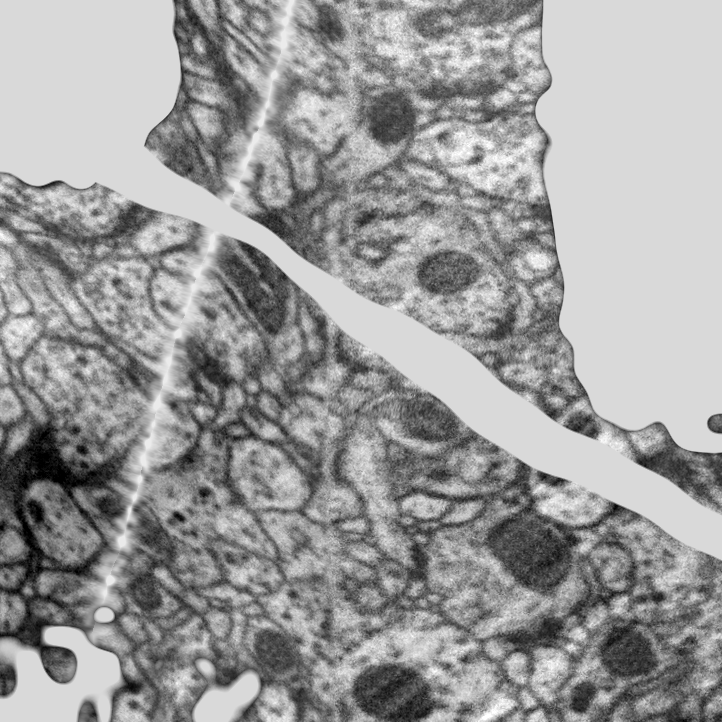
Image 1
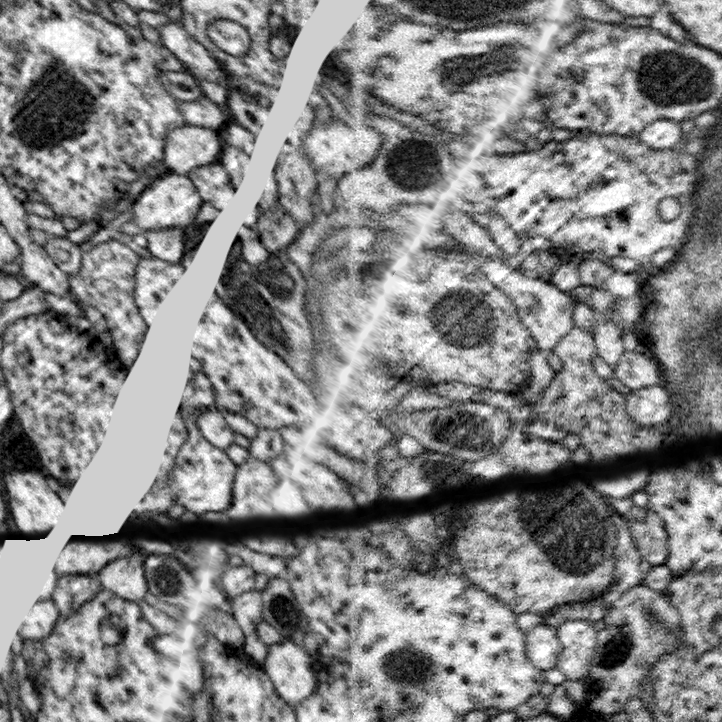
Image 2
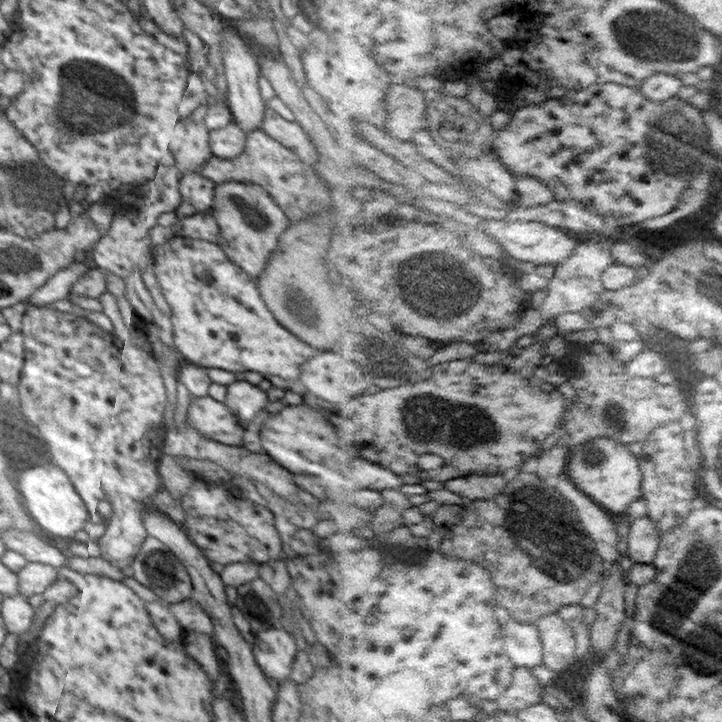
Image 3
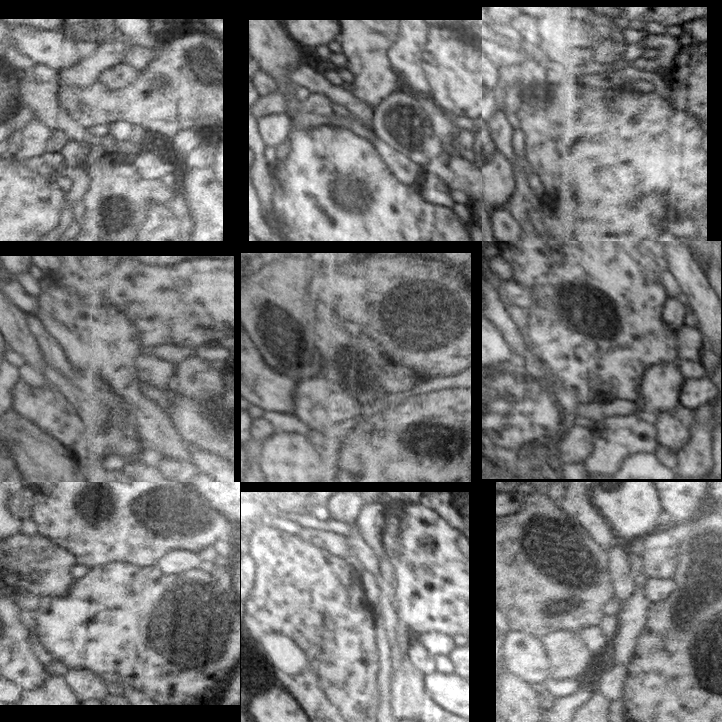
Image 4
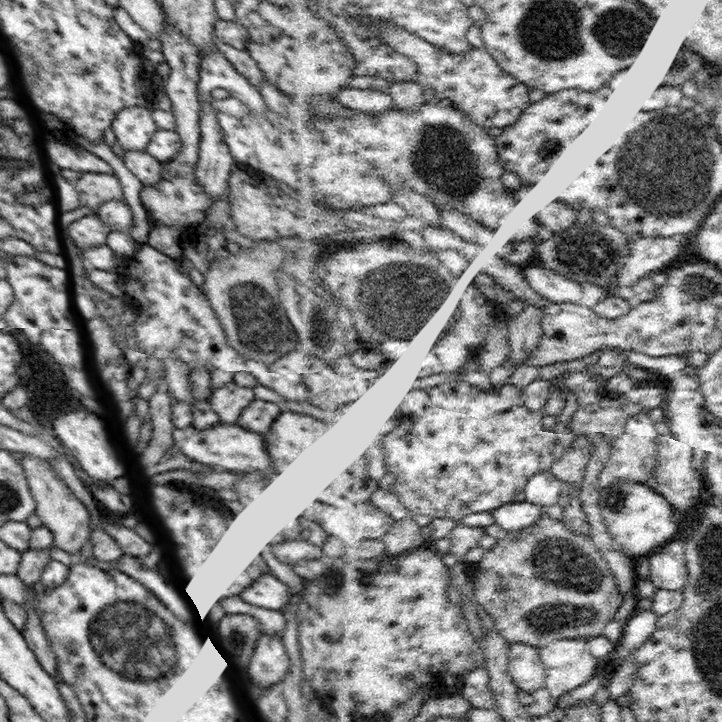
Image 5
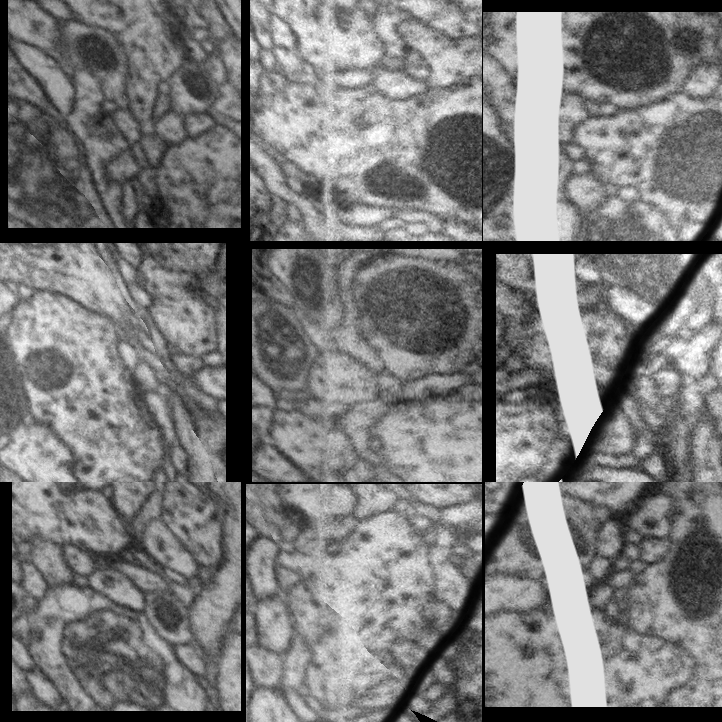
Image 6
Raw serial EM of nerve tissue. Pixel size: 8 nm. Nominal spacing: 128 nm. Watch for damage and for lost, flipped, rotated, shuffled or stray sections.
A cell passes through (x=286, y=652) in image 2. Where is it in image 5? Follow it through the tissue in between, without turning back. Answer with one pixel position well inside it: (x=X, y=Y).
(x=269, y=662)

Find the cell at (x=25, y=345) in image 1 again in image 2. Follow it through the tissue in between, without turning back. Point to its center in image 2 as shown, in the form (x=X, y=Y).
(x=31, y=301)

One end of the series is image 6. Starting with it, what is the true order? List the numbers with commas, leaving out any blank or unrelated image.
6, 5, 4, 3, 2, 1

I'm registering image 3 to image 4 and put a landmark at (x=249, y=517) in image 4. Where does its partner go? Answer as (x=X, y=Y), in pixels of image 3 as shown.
(x=17, y=283)

